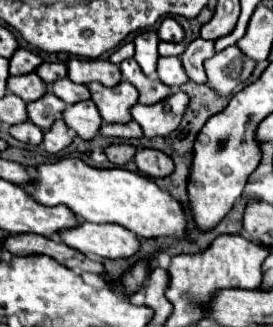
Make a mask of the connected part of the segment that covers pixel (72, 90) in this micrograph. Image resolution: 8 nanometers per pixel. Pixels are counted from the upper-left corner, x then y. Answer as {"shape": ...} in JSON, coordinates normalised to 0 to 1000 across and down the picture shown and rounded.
{"shape":[[[249,235],[198,248],[198,284],[205,284],[242,321],[264,321],[264,315],[286,315],[286,309],[308,309],[308,303],[330,303],[322,266],[315,266],[315,260],[286,260],[286,254],[256,248]]]}

